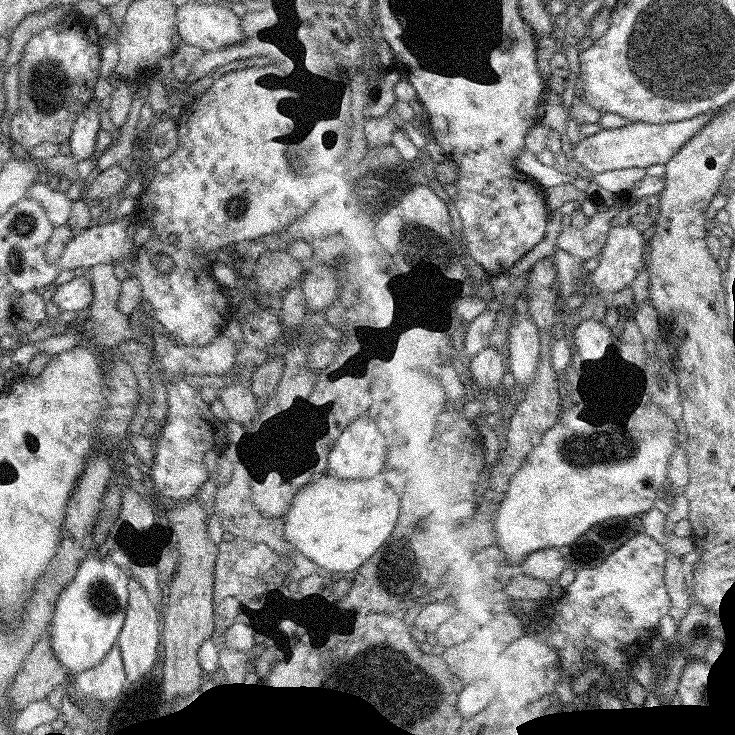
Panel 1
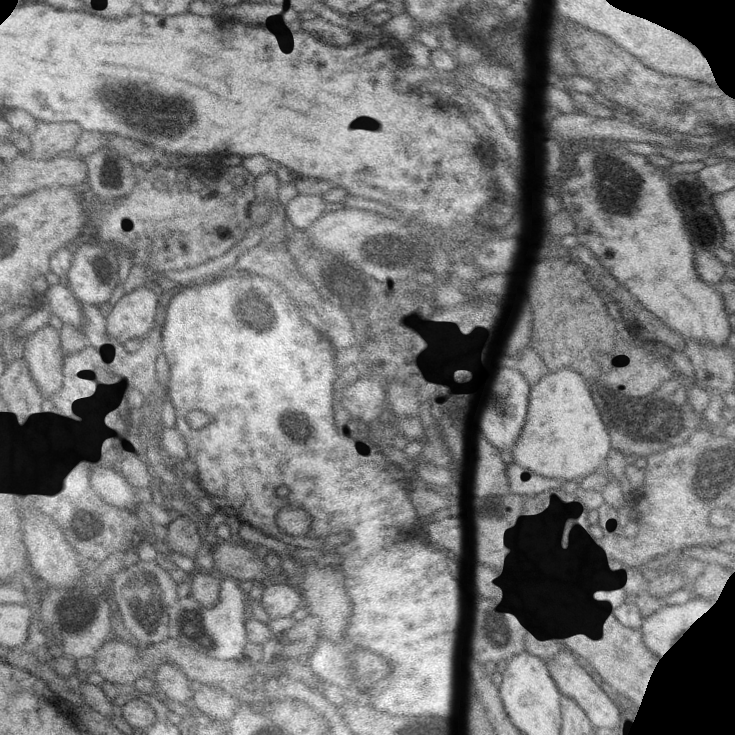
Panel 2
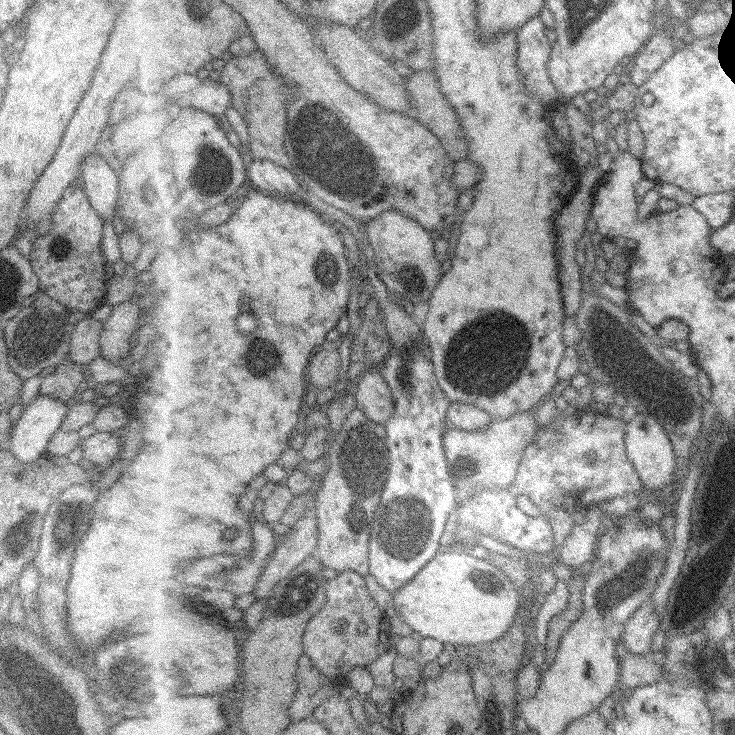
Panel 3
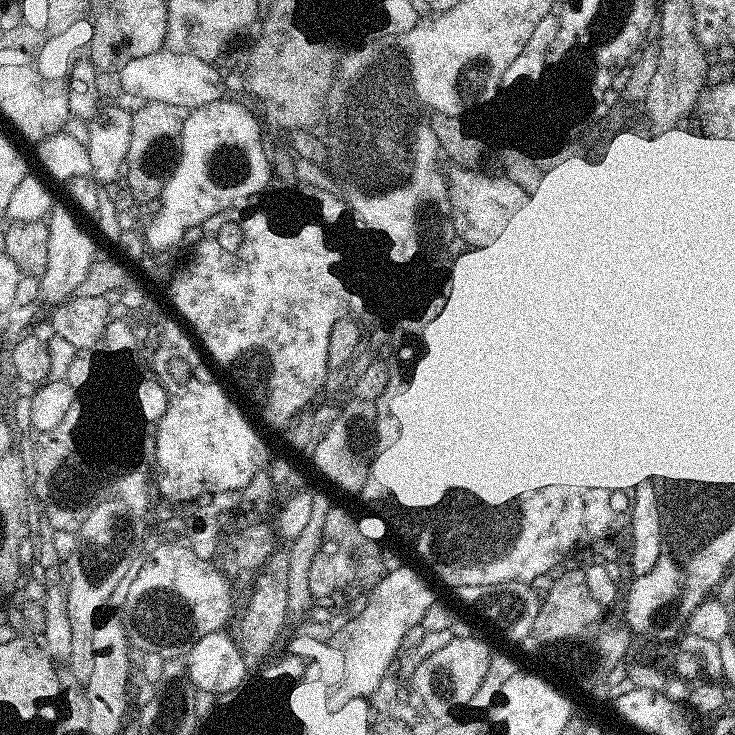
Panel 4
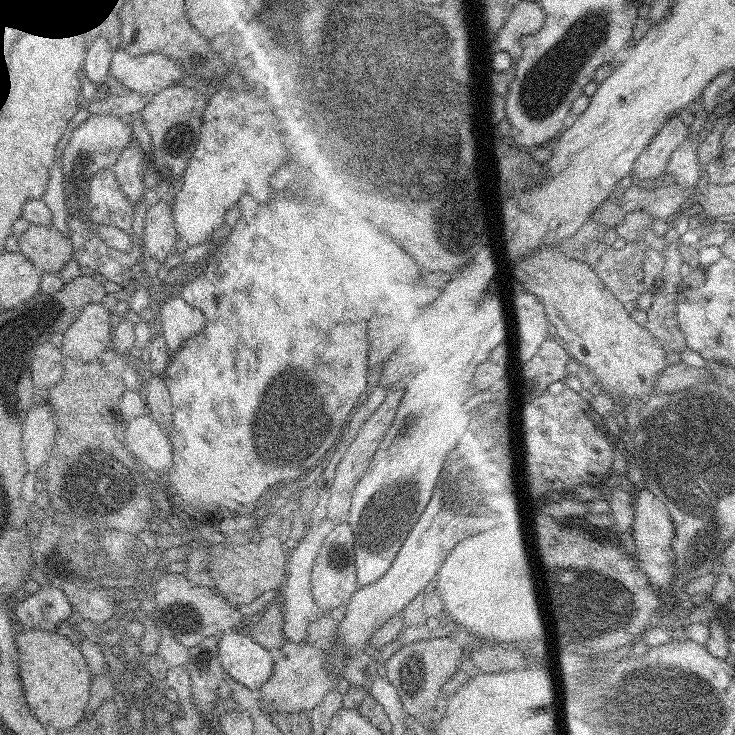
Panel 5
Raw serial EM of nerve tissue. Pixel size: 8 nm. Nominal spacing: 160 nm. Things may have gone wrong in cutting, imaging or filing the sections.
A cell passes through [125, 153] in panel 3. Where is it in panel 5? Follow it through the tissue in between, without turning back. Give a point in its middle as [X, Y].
[129, 169]

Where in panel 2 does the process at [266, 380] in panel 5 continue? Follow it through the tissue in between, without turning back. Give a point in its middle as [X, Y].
[254, 366]

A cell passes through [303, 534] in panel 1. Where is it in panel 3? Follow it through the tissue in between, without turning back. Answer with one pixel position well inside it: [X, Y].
[460, 598]

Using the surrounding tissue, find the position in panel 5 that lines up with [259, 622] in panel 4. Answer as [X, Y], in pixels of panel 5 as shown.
[267, 626]

